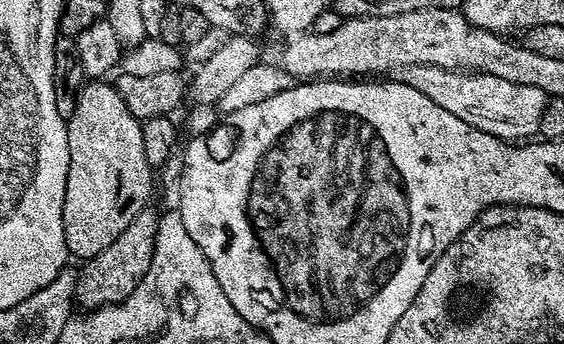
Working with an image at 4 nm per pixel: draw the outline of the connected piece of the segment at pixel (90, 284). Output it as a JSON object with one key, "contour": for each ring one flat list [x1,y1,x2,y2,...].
{"contour":[[146,208,119,232,119,237,99,252,99,256,84,259,82,270,77,274,77,297,76,301,81,302,82,307,96,308,98,306,114,306,115,303,121,302,143,280,147,268,151,268,151,260,155,252,155,240,157,239,157,220,158,211,153,208]]}

